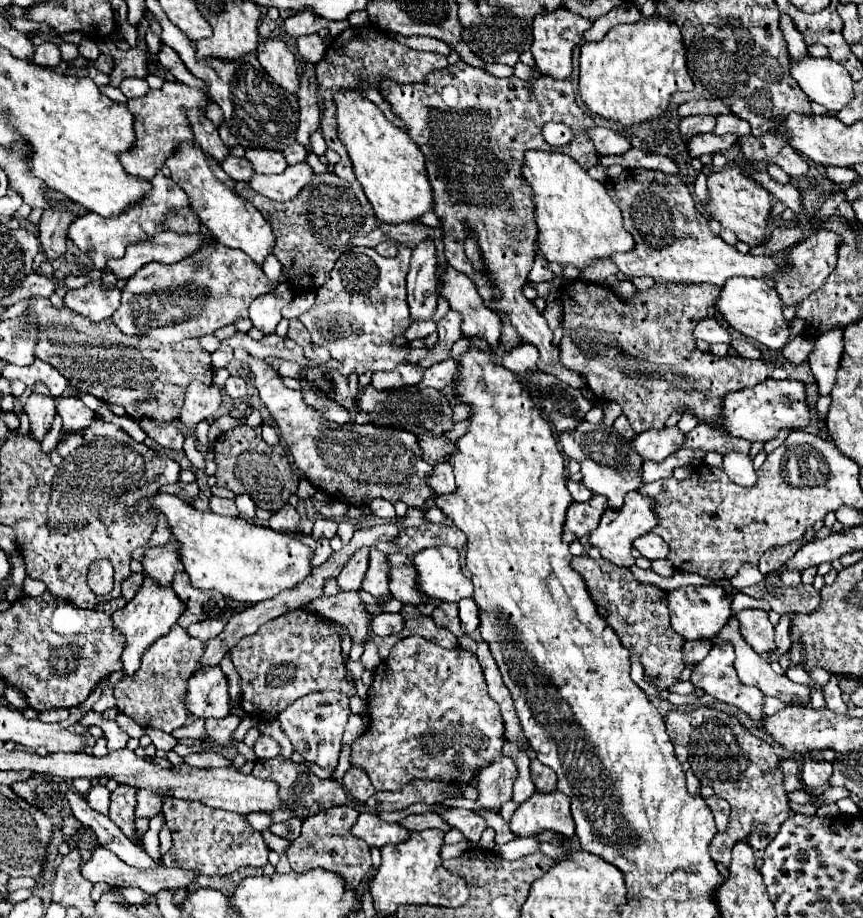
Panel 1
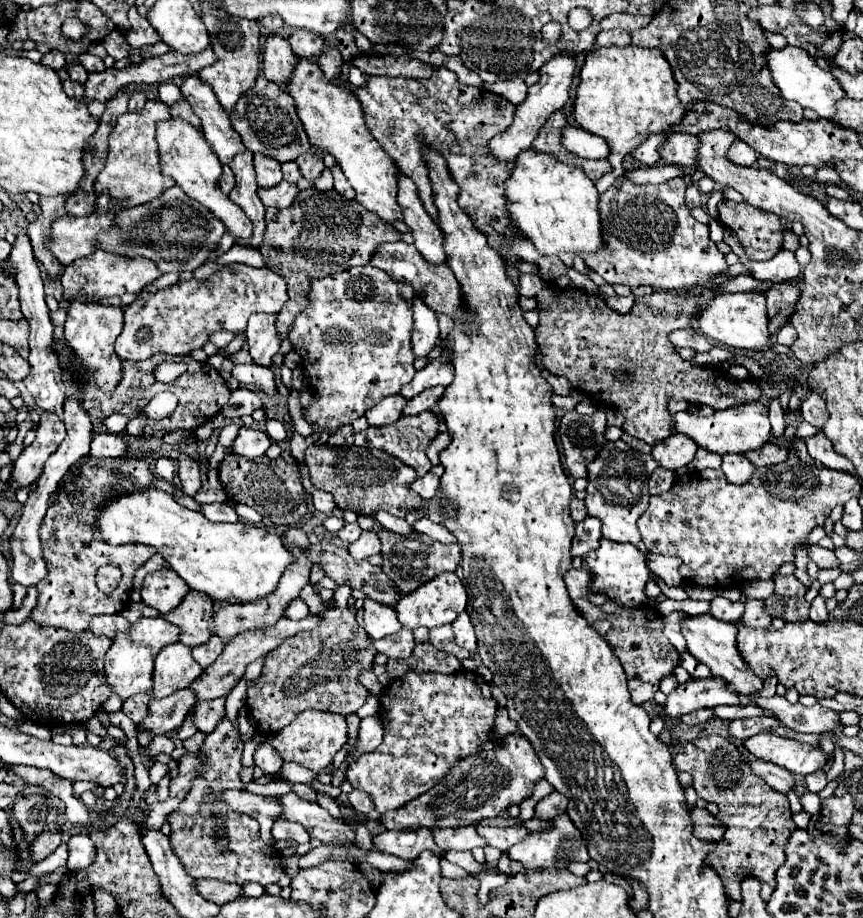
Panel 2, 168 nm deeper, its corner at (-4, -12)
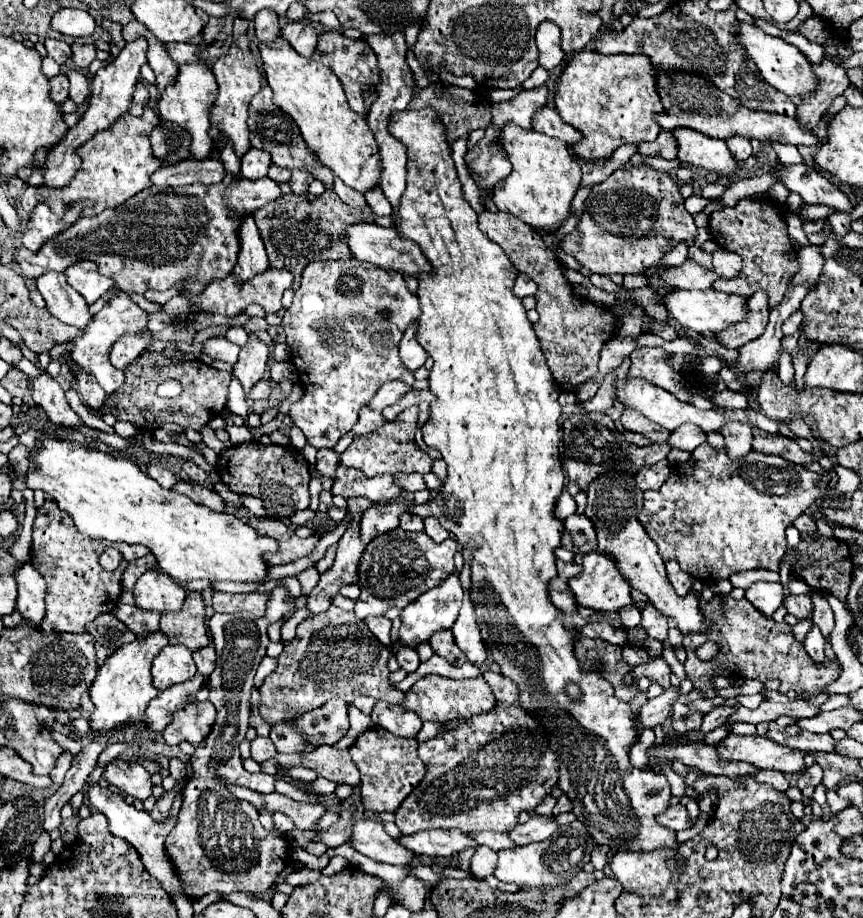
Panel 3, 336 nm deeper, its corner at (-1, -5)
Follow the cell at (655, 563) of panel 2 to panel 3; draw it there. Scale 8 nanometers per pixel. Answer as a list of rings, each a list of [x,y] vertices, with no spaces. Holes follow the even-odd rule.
[[[677,560],[667,562],[667,576],[669,576],[669,582],[679,596],[685,596],[689,592],[689,588],[693,586],[693,580],[695,580],[691,574],[687,574],[679,568]]]

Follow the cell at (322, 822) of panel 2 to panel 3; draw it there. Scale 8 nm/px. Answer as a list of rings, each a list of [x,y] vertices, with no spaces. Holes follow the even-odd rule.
[[[357,820],[347,844],[377,862],[409,864],[413,858],[413,852],[407,852],[407,848],[393,840],[377,820]]]

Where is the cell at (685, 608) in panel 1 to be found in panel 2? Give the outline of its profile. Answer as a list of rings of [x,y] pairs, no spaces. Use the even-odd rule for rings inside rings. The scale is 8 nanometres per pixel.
[[[674,611],[674,613],[670,613],[670,615],[666,615],[666,617],[662,617],[662,621],[664,621],[664,635],[668,637],[668,641],[674,645],[674,649],[678,651],[678,653],[684,653],[686,651],[686,641],[684,641],[684,637],[682,637],[682,619],[684,619],[686,615],[682,615],[680,611]]]

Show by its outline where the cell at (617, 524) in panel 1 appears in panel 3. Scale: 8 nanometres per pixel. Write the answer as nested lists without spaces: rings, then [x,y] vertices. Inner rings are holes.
[[[589,552],[583,556],[583,572],[575,578],[571,578],[571,590],[575,592],[577,606],[589,606],[593,610],[605,610],[605,612],[617,612],[629,604],[635,604],[631,598],[631,584],[629,580],[619,572],[617,562],[603,554],[603,552]]]

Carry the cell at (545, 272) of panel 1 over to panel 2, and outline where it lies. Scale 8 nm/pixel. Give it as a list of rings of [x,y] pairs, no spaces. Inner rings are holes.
[[[520,275],[518,279],[518,293],[522,297],[534,297],[542,289],[542,279],[538,275]]]

